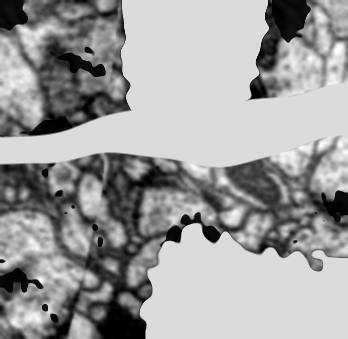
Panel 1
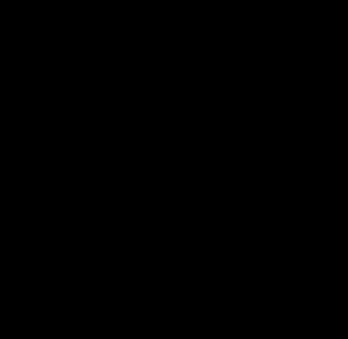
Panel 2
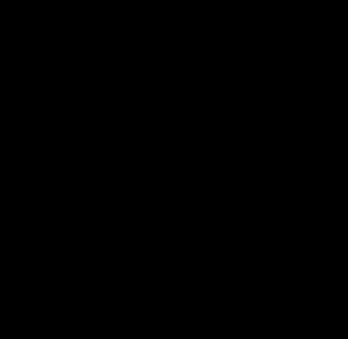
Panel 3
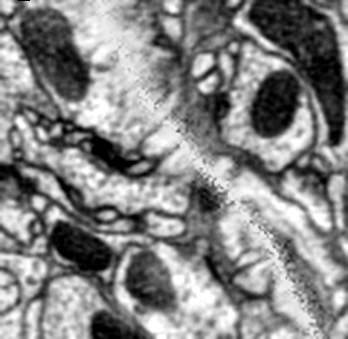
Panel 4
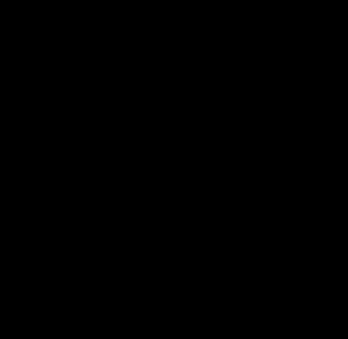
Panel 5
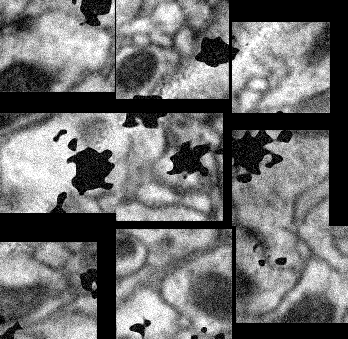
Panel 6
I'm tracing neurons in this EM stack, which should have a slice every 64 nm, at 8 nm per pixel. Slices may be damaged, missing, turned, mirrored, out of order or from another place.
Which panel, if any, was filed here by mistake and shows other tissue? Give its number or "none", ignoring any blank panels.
none

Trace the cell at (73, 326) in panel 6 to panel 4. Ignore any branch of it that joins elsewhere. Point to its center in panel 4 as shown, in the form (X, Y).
(308, 189)

